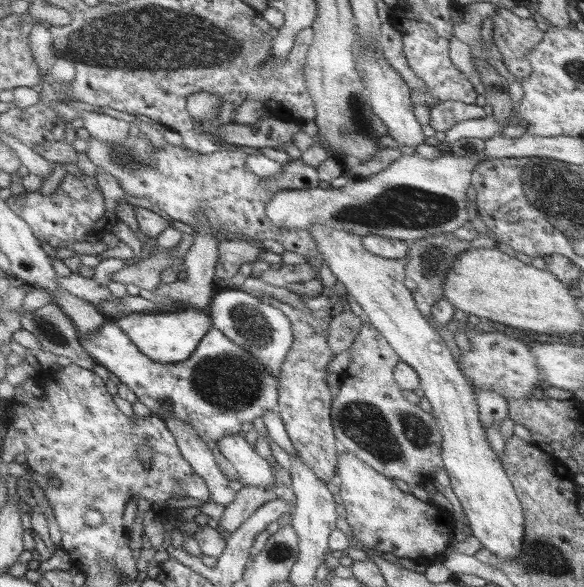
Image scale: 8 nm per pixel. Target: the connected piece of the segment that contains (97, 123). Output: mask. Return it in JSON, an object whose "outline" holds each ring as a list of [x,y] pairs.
{"outline":[[[81,111],[81,115],[77,113],[77,117],[83,119],[83,129],[95,137],[101,139],[105,143],[119,143],[129,135],[129,123],[121,121],[121,119],[113,119],[107,115],[97,115],[97,113],[89,113],[89,111]]]}

